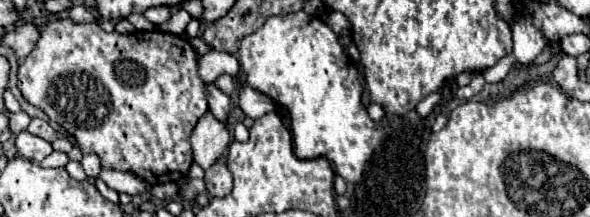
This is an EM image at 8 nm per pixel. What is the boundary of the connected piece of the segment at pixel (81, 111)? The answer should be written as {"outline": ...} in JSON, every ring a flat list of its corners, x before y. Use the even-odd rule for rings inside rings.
{"outline":[[56,18,40,24,40,40,36,42,36,48,28,54,28,58,20,64,18,70,18,88,22,96,36,108,40,108,50,120,60,124,70,136,76,138,78,148,84,154,96,154,102,160,104,168,114,168,122,172,132,172,138,178,142,178,148,184,164,184,164,182,176,182,182,176,188,174,188,168,192,164,192,150,190,150,190,134,198,122,198,118,208,110,208,100,206,100,206,90,204,82,198,76,198,54,192,48,192,44,180,36,162,32,162,30,152,30,152,32,134,32,134,34,118,34,118,32,104,32,98,22,90,24,76,24,70,18]]}

